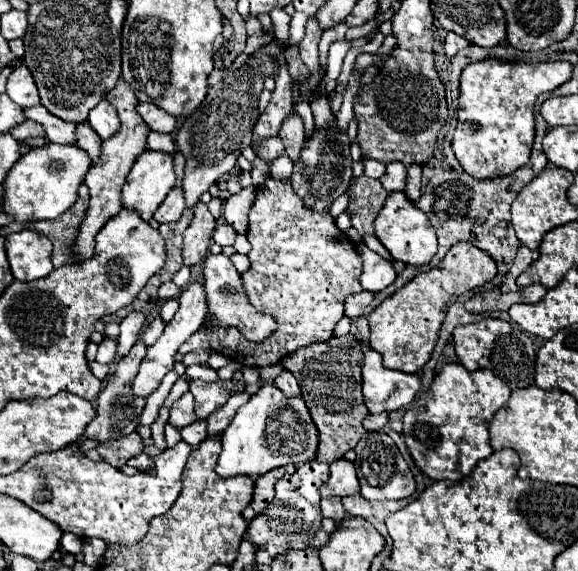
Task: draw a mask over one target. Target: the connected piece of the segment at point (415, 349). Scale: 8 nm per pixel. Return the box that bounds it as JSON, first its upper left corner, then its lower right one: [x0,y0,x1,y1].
[368,242,496,374]

